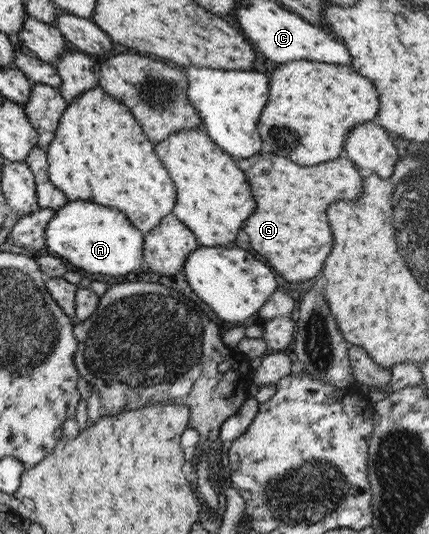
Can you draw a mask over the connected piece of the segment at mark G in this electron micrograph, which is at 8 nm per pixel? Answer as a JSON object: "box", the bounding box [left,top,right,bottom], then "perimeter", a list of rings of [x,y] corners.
{"box":[235,150,362,282],"perimeter":[[[264,150],[235,163],[248,178],[256,202],[256,210],[242,224],[250,246],[288,282],[317,277],[332,248],[324,210],[332,200],[355,201],[359,197],[362,178],[355,164],[346,156],[338,156],[318,166],[296,166],[288,158],[266,154]]]}

